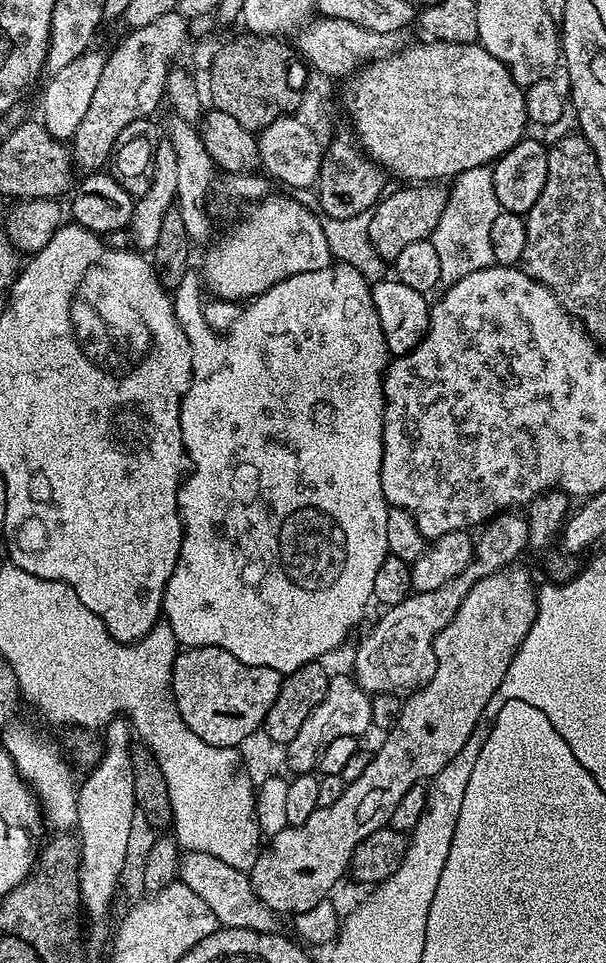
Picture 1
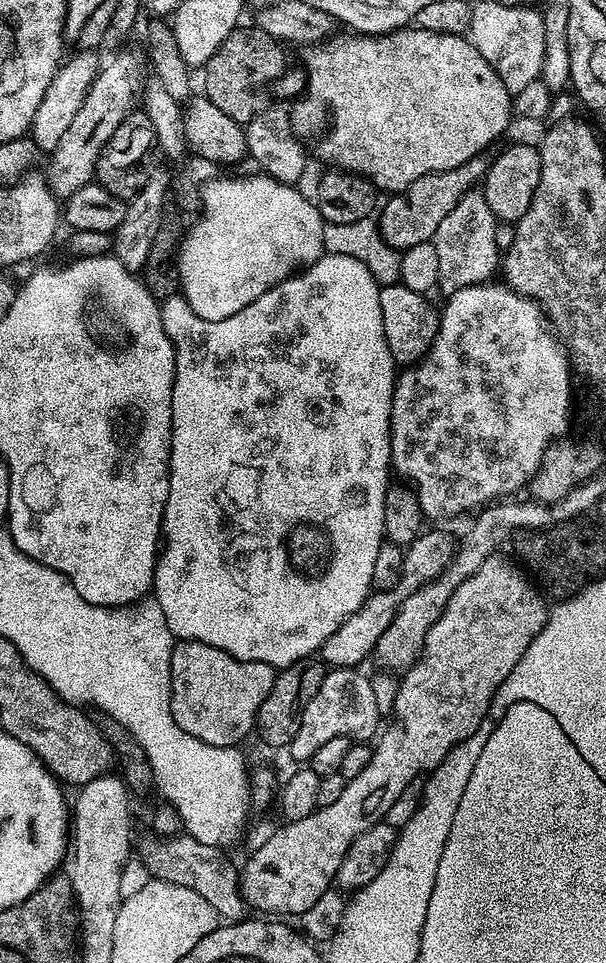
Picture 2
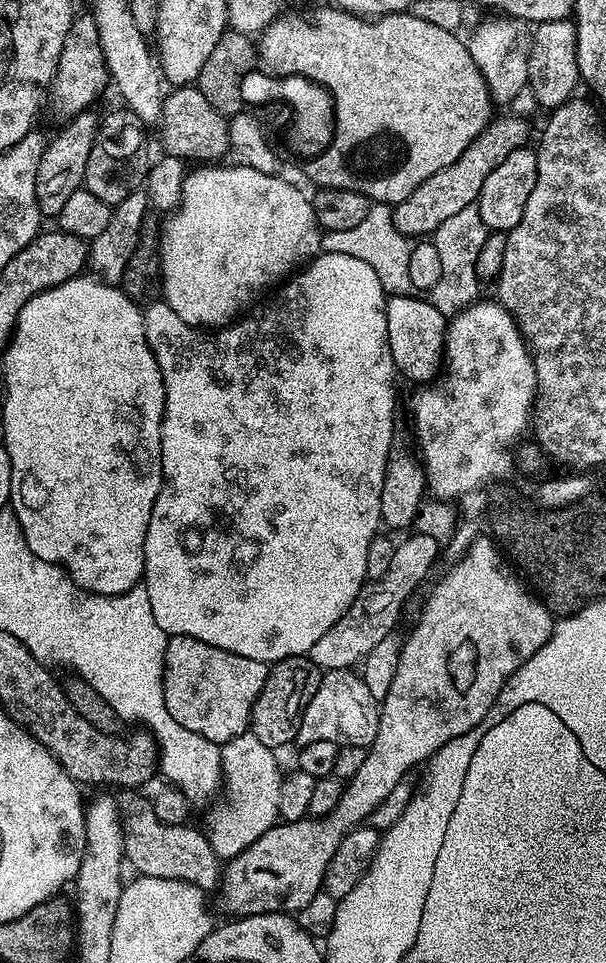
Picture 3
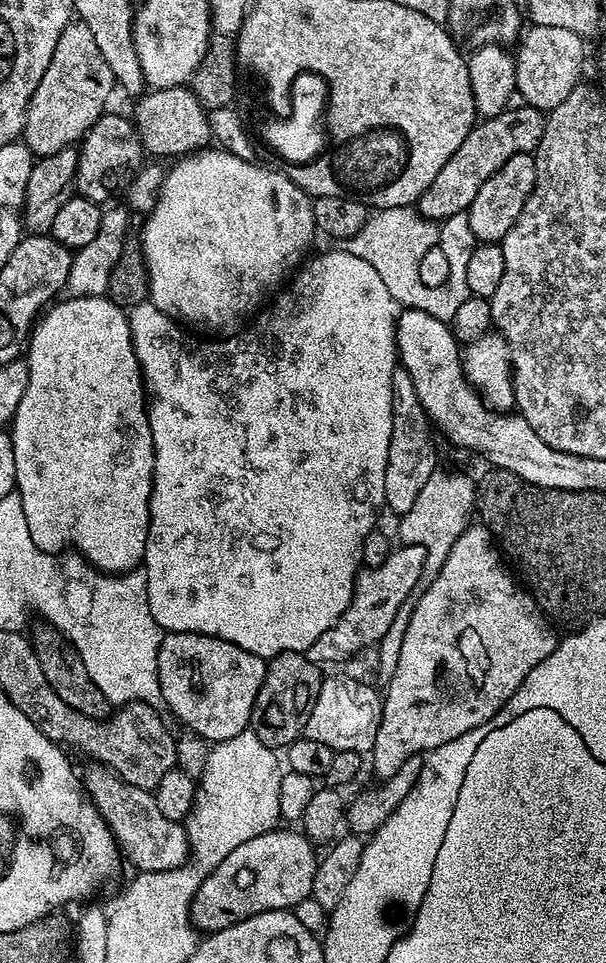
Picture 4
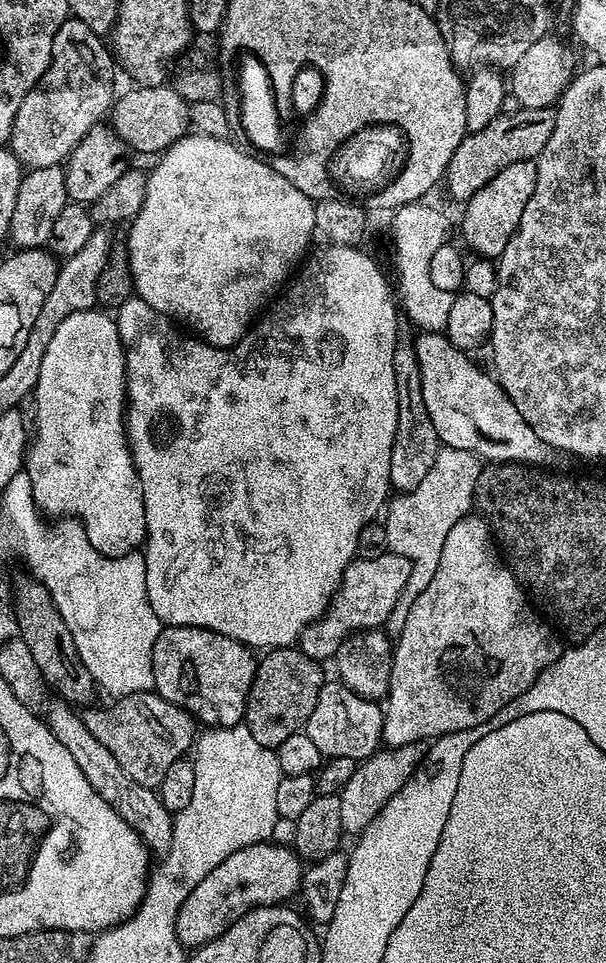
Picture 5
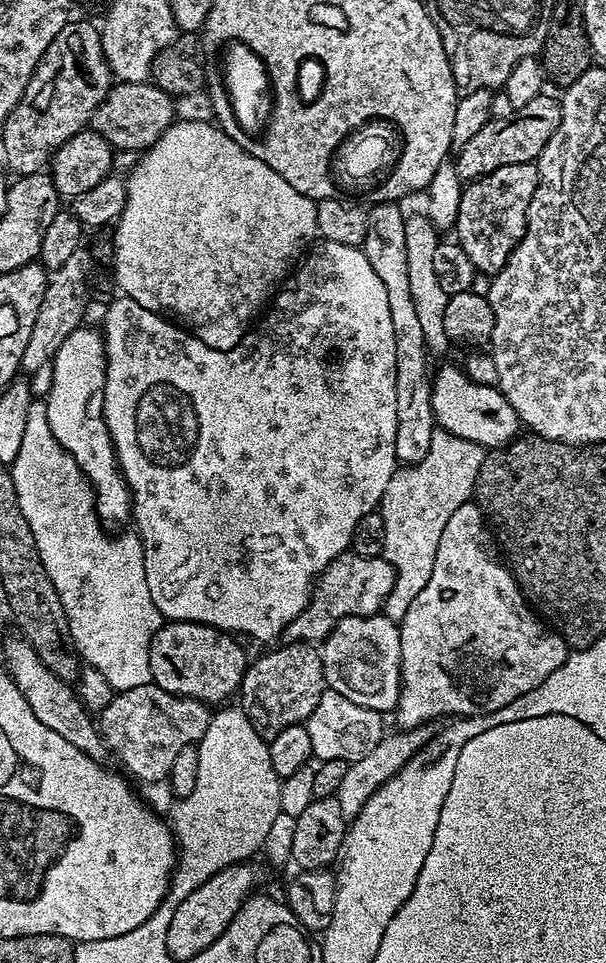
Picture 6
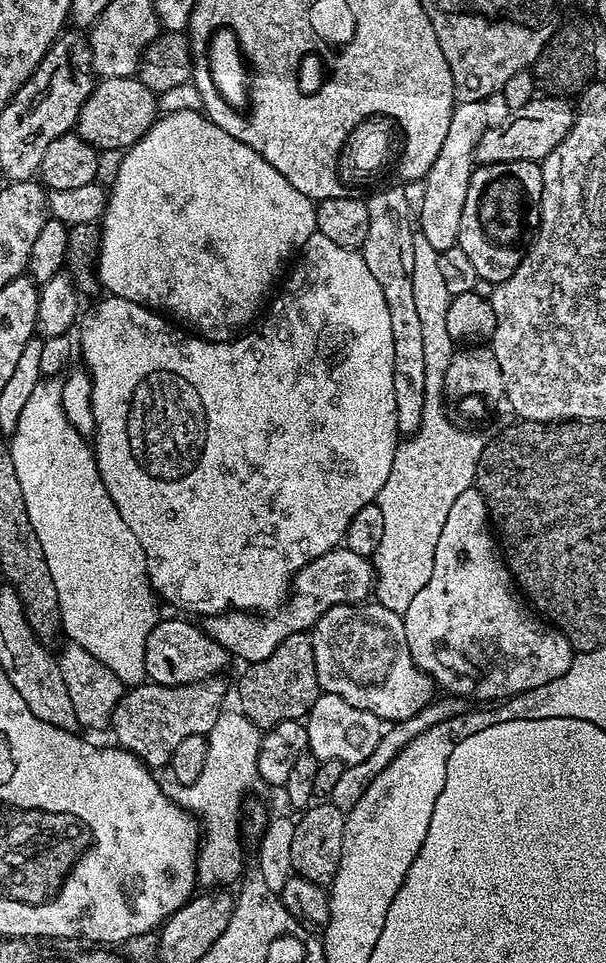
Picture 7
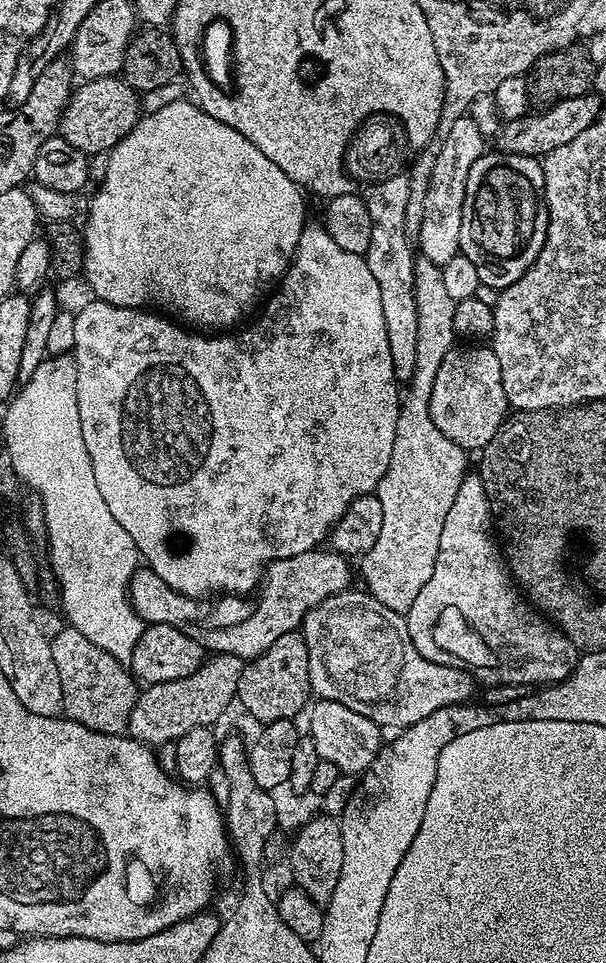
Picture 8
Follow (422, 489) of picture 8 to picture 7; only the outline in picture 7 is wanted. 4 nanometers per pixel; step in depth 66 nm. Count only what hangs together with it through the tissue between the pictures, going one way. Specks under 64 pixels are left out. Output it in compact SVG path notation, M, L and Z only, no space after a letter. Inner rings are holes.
M417 234L414 238L414 303L422 326L422 347L426 354L426 402L422 402L422 422L418 430L397 443L394 466L390 466L390 478L386 478L386 486L382 486L378 497L382 510L382 543L370 559L374 569L374 600L375 603L386 606L386 610L408 608L410 602L414 602L414 594L418 594L418 590L422 590L422 586L430 582L430 574L434 574L434 546L442 535L446 514L450 514L458 494L475 485L478 462L486 443L485 437L482 438L474 432L463 432L458 425L451 424L444 417L444 383L454 351L454 341L446 330L446 312L453 296L447 290L445 279L442 278L441 269L438 267L439 256L440 253L434 250L434 246L430 246L424 236Z

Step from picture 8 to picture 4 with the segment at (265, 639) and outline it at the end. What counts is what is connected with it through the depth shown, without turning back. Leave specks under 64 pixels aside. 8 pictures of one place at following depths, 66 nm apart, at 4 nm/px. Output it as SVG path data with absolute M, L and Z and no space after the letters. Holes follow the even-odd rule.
M404 544L393 547L386 562L382 562L378 567L365 567L357 572L350 606L346 606L344 615L336 624L330 626L308 647L306 655L310 662L321 666L340 664L343 660L350 659L355 652L376 646L386 630L390 630L394 614L398 614L398 610L409 603L408 595L419 582L420 575L424 572L424 564L428 561L428 553L422 545Z

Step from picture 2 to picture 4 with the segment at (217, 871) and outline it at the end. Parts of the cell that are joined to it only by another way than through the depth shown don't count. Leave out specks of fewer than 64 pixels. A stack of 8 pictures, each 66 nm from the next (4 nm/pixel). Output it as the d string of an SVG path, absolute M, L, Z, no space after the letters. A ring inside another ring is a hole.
M95 762L89 763L88 773L83 773L82 783L89 799L108 824L117 845L137 871L157 872L176 869L187 863L191 848L182 822L163 815L151 789L133 786L112 768Z

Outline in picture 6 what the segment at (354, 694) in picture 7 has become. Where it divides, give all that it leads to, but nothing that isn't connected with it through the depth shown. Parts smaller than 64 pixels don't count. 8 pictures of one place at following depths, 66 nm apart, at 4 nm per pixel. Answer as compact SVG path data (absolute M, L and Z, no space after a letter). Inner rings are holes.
M383 614L347 616L319 645L325 685L331 691L381 714L393 711L400 697L402 642L400 625Z

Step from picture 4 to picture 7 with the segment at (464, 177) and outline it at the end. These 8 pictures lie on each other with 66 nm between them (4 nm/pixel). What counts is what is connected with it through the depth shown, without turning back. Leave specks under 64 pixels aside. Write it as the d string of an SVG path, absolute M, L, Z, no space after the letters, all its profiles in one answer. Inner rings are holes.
M540 94L526 106L515 109L501 124L493 123L478 138L476 147L476 164L497 164L498 162L514 162L515 160L534 160L542 162L570 134L576 121L577 109L571 99L562 96Z

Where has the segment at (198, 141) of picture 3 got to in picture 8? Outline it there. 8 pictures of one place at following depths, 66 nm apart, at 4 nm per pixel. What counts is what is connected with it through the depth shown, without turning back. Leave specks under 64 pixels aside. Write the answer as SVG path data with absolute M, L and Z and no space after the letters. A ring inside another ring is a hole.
M119 75L85 80L73 91L60 119L58 135L70 146L78 146L90 158L103 157L111 152L140 120L142 100Z

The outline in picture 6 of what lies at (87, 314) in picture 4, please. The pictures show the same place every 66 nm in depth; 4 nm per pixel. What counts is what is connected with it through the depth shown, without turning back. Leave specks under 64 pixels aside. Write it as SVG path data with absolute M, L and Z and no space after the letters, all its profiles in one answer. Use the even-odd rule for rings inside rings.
M81 326L74 329L69 336L57 346L55 356L51 359L53 366L53 385L50 386L50 390L46 397L46 403L44 409L46 410L46 418L50 422L50 430L54 434L54 438L59 444L61 444L66 451L69 452L74 459L78 462L78 466L83 470L88 481L91 482L92 487L96 494L96 515L100 517L101 521L109 522L108 520L125 520L129 519L132 510L132 492L128 489L128 483L124 481L124 475L120 473L120 464L116 461L116 451L112 445L112 439L110 438L110 430L106 426L104 421L104 371L106 370L106 362L104 361L104 338L99 331L96 332L92 328L87 326Z

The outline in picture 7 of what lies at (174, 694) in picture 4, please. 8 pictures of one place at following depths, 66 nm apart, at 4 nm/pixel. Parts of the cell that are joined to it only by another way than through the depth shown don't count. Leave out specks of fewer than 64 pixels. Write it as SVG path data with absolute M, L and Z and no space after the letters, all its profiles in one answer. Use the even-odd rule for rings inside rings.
M161 619L150 630L150 638L146 638L146 677L153 684L165 684L166 686L182 686L183 684L197 684L203 680L211 680L221 675L220 671L230 663L228 652L214 638L205 634L199 623L191 624L188 620L164 620Z

